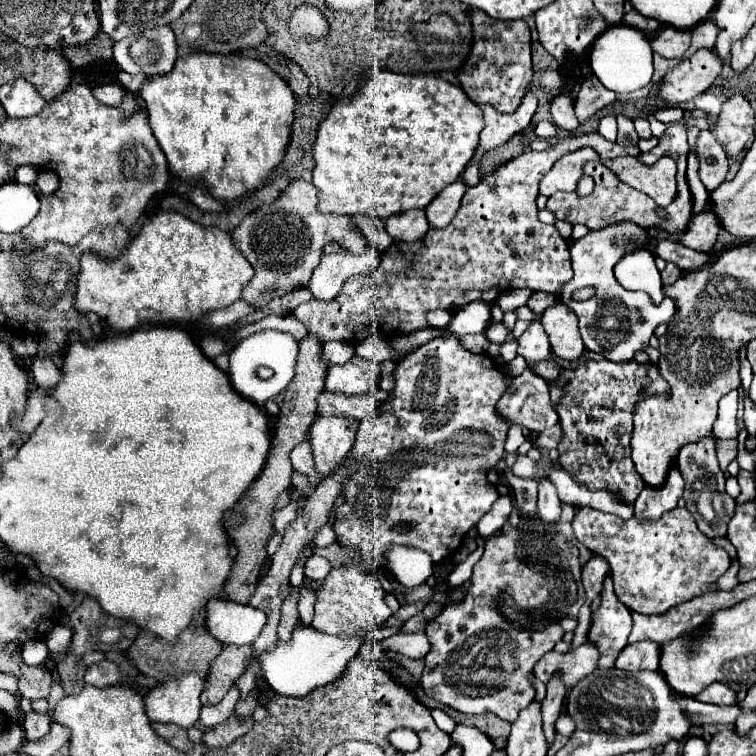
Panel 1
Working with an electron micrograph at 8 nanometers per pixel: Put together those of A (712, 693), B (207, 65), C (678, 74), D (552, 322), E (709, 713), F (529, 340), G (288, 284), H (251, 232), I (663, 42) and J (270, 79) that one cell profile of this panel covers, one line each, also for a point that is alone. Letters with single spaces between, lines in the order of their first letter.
A
B J
C
D
E
F
G H
I

